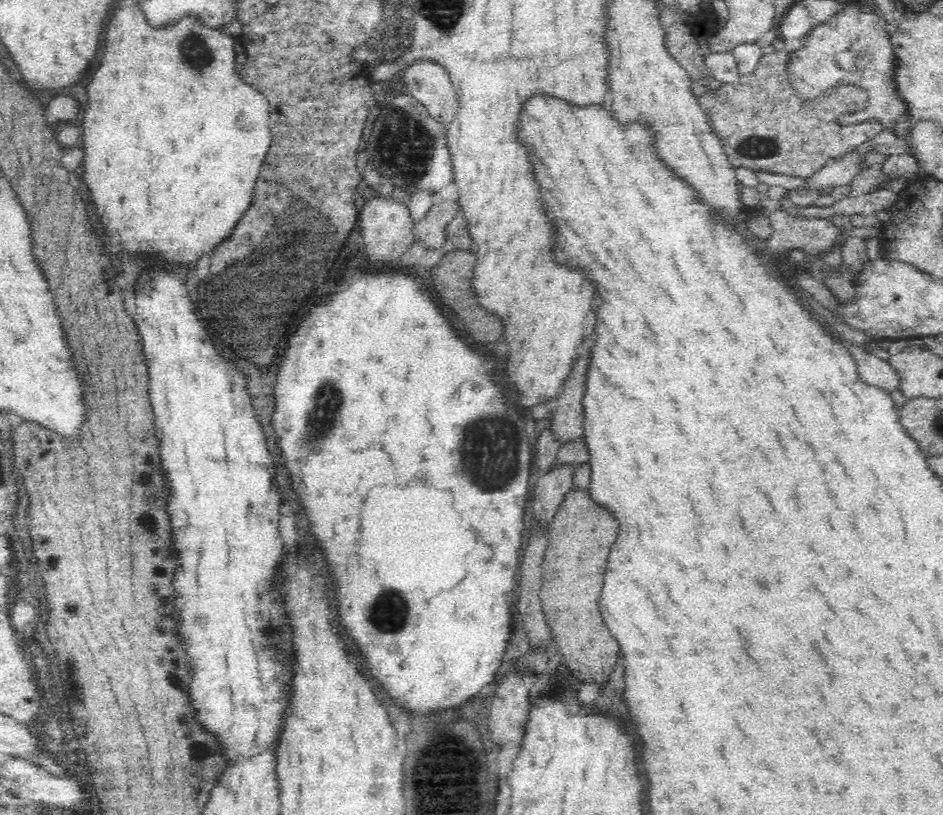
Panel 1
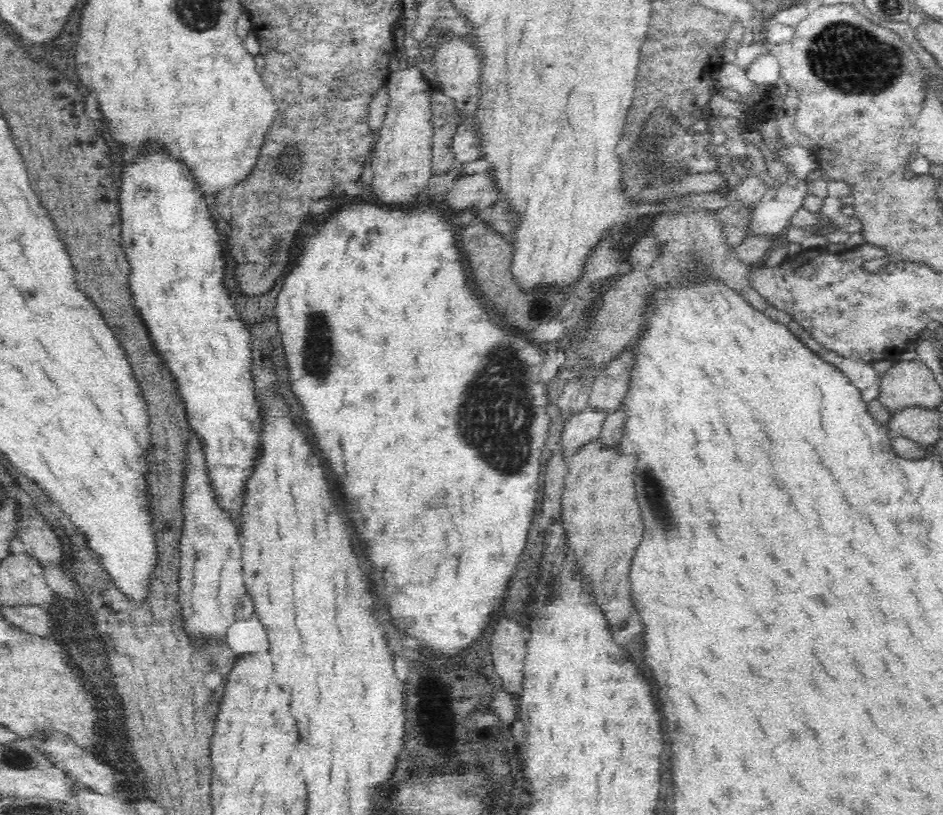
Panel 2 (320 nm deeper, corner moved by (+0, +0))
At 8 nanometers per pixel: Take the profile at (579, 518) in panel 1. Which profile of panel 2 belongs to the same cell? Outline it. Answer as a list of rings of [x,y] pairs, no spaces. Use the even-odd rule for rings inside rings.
[[[588,442],[578,450],[578,454],[571,458],[569,471],[565,478],[564,490],[561,498],[561,522],[566,530],[566,546],[569,553],[567,559],[572,560],[574,573],[589,588],[587,596],[594,600],[594,604],[602,610],[608,630],[618,630],[626,626],[626,620],[634,612],[628,600],[628,568],[632,554],[642,538],[642,516],[640,506],[634,496],[634,466],[636,458],[624,458],[624,454],[618,456],[617,449],[605,448],[599,442]]]

